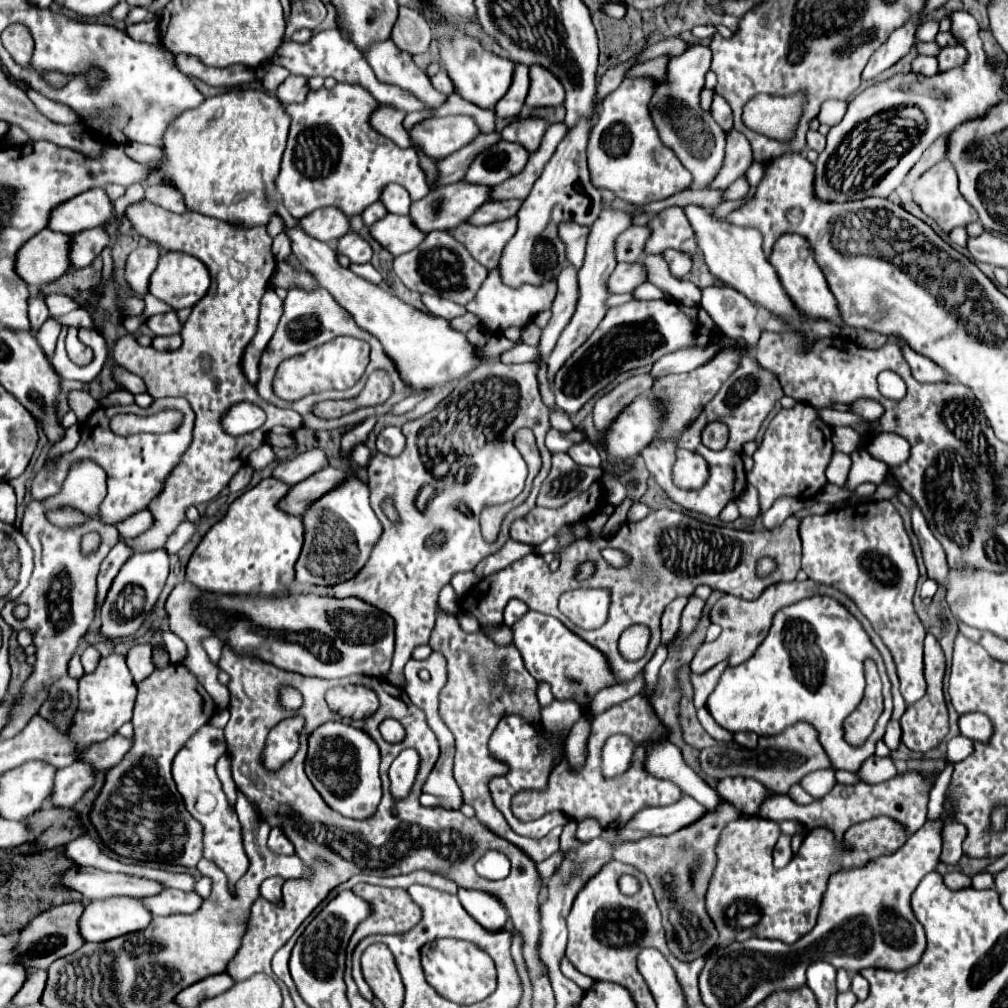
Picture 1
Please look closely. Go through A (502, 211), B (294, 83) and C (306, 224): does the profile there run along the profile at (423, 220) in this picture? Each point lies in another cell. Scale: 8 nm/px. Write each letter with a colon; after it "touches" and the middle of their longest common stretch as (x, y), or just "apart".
A: touches (478, 209)
B: apart
C: apart

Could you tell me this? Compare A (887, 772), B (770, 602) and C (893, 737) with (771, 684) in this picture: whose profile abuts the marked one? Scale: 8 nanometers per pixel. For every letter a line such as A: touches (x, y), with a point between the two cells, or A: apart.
A: touches (865, 761)
B: touches (760, 643)
C: touches (885, 728)

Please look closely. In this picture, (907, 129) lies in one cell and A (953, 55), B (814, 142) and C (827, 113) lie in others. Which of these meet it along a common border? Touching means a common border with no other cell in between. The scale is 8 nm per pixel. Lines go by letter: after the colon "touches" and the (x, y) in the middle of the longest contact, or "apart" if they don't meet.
A: touches (963, 64)
B: touches (825, 144)
C: touches (843, 116)

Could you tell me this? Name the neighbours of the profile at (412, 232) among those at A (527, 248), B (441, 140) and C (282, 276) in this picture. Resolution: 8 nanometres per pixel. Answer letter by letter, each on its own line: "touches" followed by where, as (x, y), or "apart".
A: apart
B: apart
C: apart

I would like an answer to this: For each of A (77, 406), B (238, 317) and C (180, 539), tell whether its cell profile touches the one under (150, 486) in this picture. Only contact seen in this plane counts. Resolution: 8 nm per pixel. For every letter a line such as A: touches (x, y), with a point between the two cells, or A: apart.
A: touches (89, 415)
B: touches (187, 446)
C: apart

